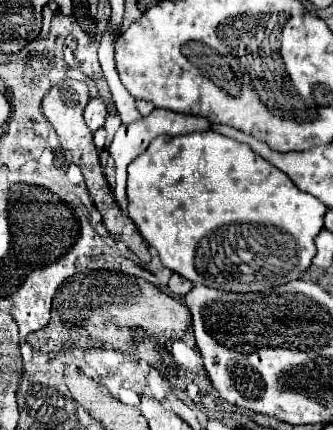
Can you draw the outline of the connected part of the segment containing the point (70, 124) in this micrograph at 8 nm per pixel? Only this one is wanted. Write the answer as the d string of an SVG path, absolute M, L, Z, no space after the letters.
M62 79L56 85L52 85L50 91L46 93L46 97L42 101L42 109L44 109L46 119L58 131L58 137L62 139L62 147L68 145L68 151L74 151L72 153L72 163L82 169L88 193L94 195L94 205L102 213L102 223L106 225L110 235L114 235L114 239L118 239L118 241L124 241L128 245L128 249L134 251L142 261L150 261L150 255L148 255L148 249L146 249L146 241L138 233L138 229L132 223L132 219L126 217L122 213L122 209L118 207L118 203L112 199L114 195L112 195L110 185L108 185L108 181L106 181L106 177L102 173L98 151L96 151L94 141L92 141L92 131L88 129L88 125L84 121L84 109L88 105L88 101L90 101L90 93L88 93L88 85L86 83L78 83L76 79L72 79L72 81Z

